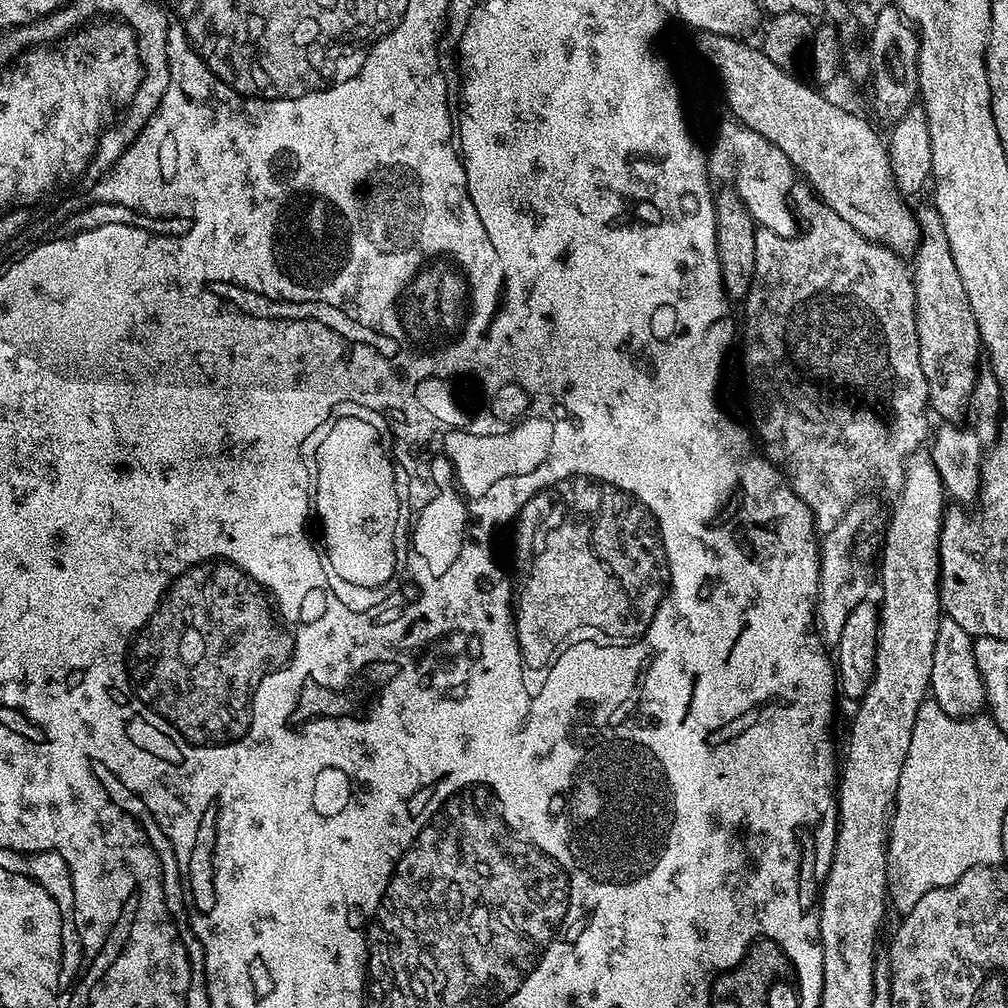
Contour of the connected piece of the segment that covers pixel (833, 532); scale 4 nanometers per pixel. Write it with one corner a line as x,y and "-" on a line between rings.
857,502
846,510
844,517
831,530
823,533
818,544
814,624
819,639
828,646
834,646
840,640
842,626
846,624
850,610
869,599
868,572
856,561
856,535
863,530
867,520
867,506
863,502

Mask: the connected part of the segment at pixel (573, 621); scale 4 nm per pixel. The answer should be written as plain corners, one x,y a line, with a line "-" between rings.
564,472
564,476
556,476
556,480
548,480
548,484
540,484
540,488
536,488
536,492
532,492
532,496
508,516
508,520
492,524
488,556
492,556
492,564
496,564
496,572
500,572
504,588
508,588
508,628
512,628
512,644
516,644
520,688
524,688
528,700
540,700
540,696
544,696
544,688
548,688
556,664
560,664
568,652
576,652
576,648
636,648
636,644
648,640
648,632
652,632
656,620
660,620
660,608
668,604
668,596
672,596
672,588
676,588
676,568
672,568
672,556
668,556
668,540
664,540
664,536
668,536
668,528
664,528
664,520
656,516
656,508
652,508
644,496
636,496
632,488
624,488
624,484
616,484
616,480
592,476
592,472

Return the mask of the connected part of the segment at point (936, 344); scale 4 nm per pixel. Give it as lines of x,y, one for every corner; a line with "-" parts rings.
935,207
919,209
920,244
911,265
912,284
916,287
916,329
920,343
922,374
928,387
928,404
944,422
956,422
967,413
969,398
980,369
982,345
977,319
970,307
962,278
950,252
942,218

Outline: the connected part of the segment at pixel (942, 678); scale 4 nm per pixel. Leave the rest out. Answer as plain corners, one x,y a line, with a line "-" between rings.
944,618
938,626
938,638
934,642
934,654
930,666
931,699
936,701
938,707
946,710
951,716
970,717
975,716
985,707
984,679
980,677
980,671
976,665
976,659
972,653
973,637
968,635
958,622

